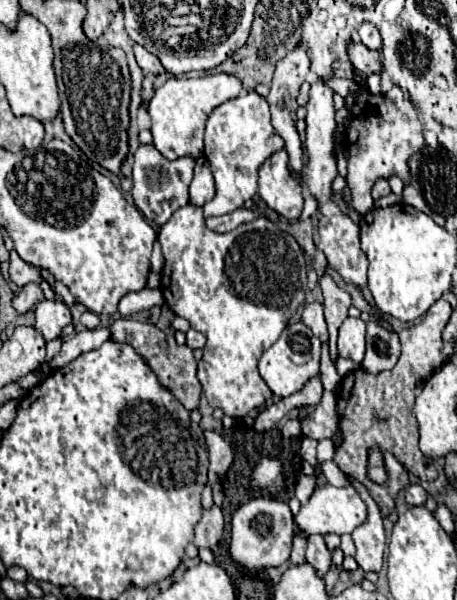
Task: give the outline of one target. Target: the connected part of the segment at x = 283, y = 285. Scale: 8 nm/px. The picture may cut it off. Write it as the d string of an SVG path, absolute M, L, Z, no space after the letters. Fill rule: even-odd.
M192 204L176 210L176 214L160 228L158 242L162 244L162 252L164 252L164 258L166 258L164 270L162 270L162 278L160 278L160 290L162 290L162 294L164 294L166 304L170 306L170 310L172 310L174 314L186 318L192 328L196 328L198 332L206 334L206 338L208 338L208 342L206 342L206 346L204 346L204 356L202 356L202 360L198 362L198 380L202 382L202 390L204 390L210 406L222 408L226 416L242 418L242 416L246 416L252 408L262 406L262 404L266 402L266 398L272 396L272 392L270 392L270 388L266 386L266 382L262 380L256 364L258 364L258 358L262 356L262 352L268 350L268 348L280 338L282 330L288 326L288 320L296 314L298 306L304 304L304 294L306 294L306 262L304 262L304 252L302 252L302 248L298 246L298 242L294 240L294 236L284 234L276 224L272 224L272 222L266 220L266 218L256 218L256 220L252 220L252 222L248 222L248 224L242 224L242 226L230 230L230 232L218 234L218 232L206 228L206 222L204 222L204 216L202 216L202 208L200 208L200 206L192 206Z

